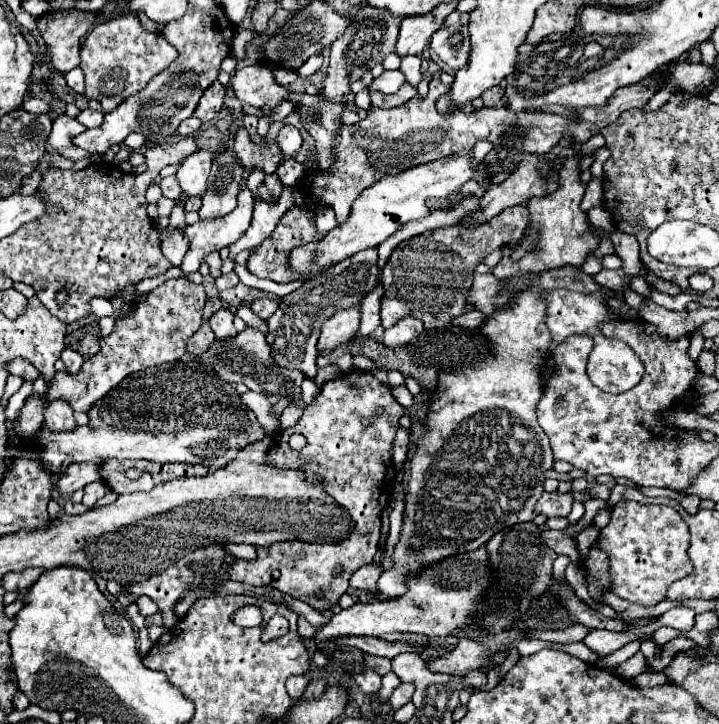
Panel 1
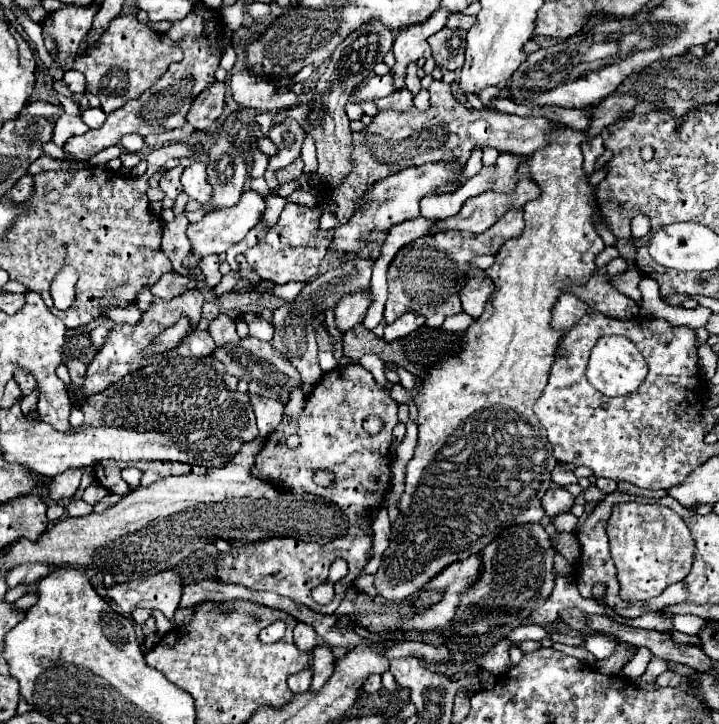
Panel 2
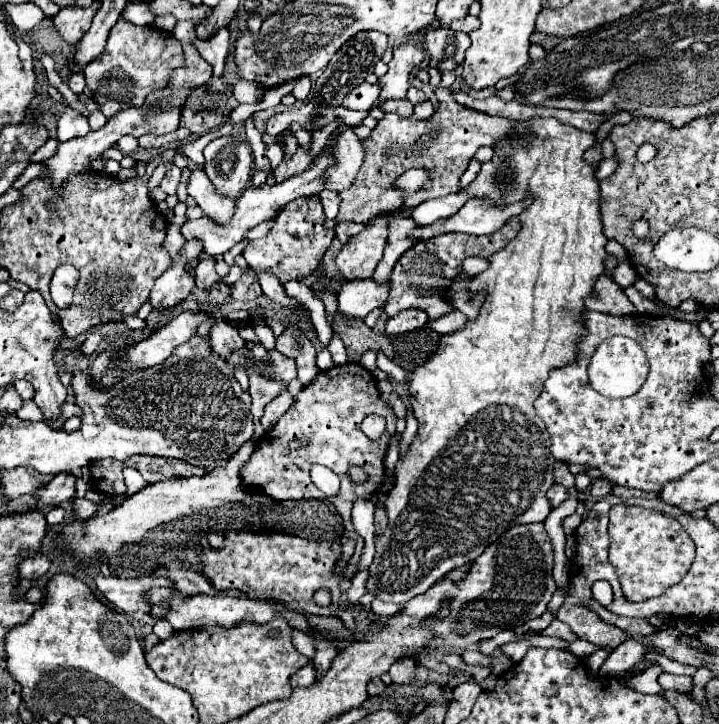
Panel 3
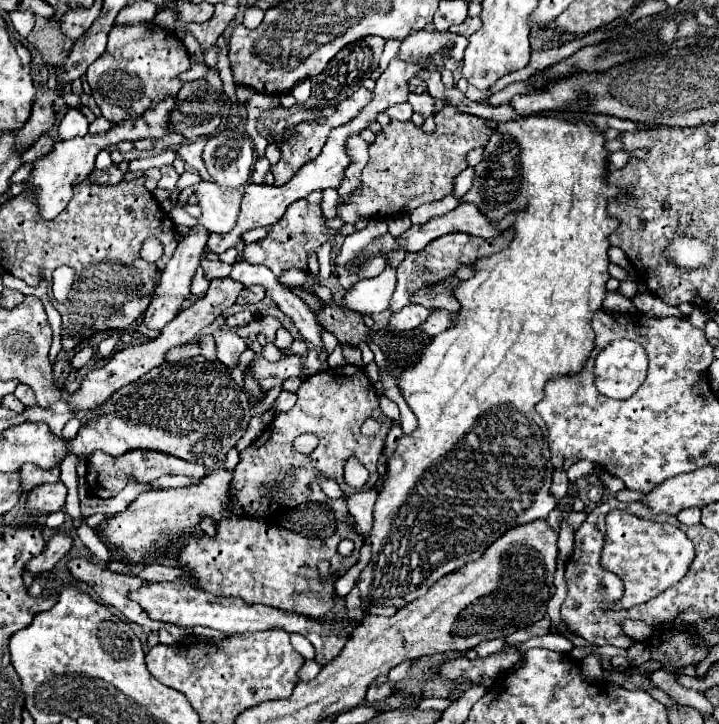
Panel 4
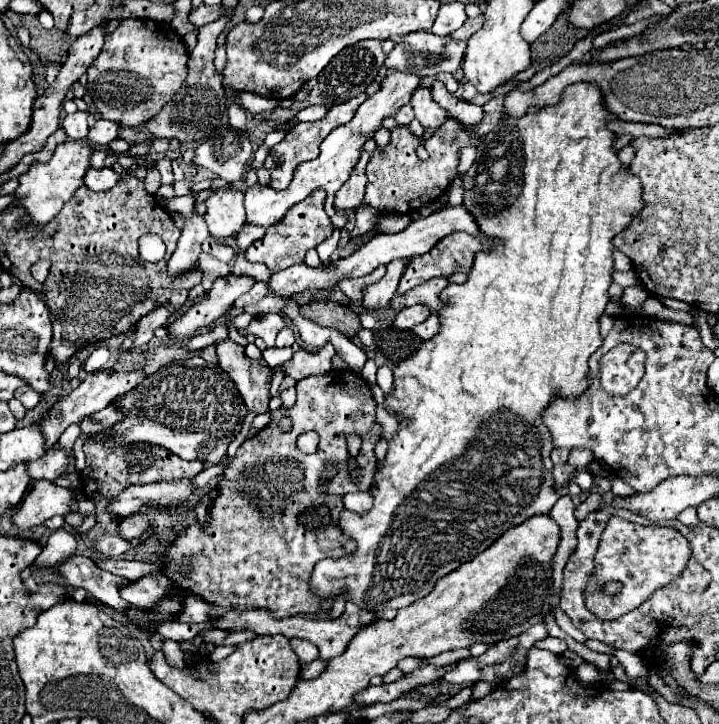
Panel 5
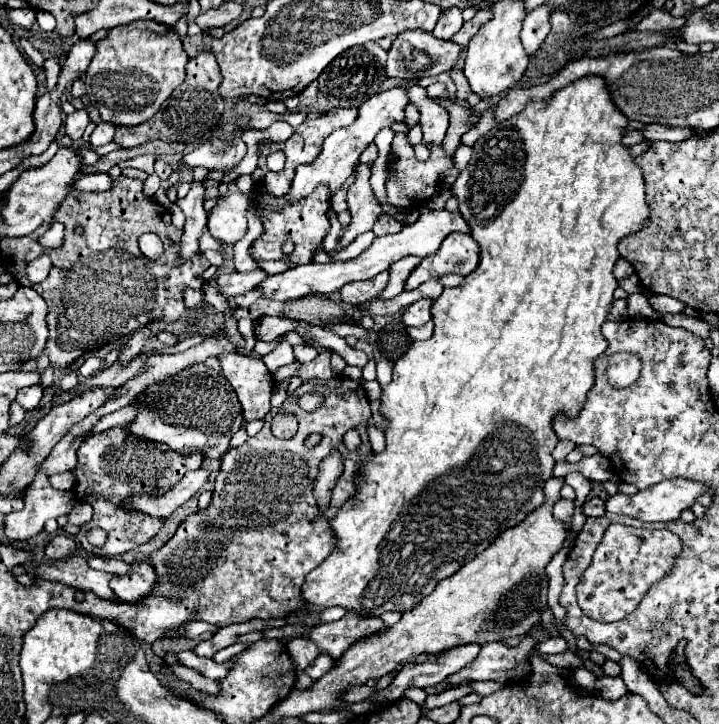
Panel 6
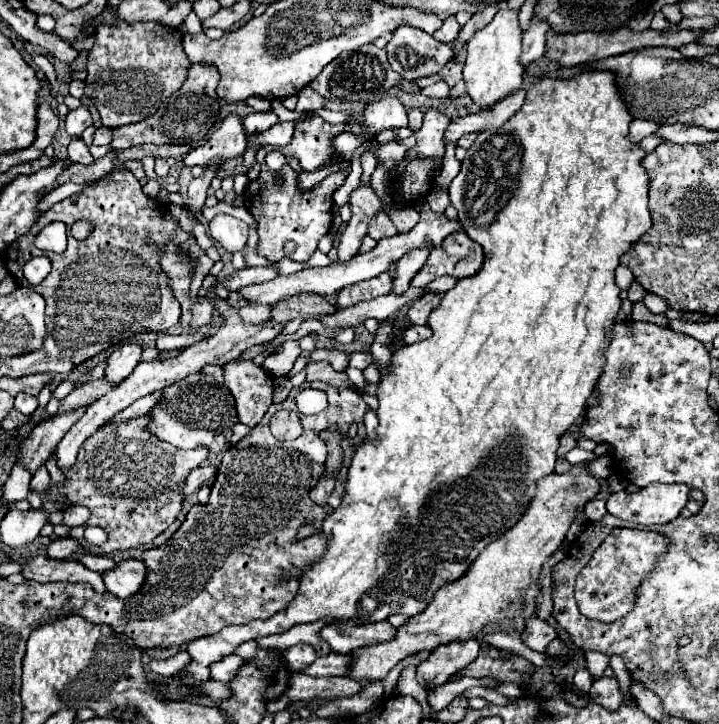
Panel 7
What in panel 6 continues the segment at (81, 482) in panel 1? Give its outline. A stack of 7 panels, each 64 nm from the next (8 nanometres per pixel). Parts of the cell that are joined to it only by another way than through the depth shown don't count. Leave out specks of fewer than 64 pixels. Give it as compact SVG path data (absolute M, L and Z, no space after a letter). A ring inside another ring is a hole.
M38 472L24 492L24 510L4 516L4 534L12 542L30 540L44 528L46 520L68 514L74 504L76 496L72 492L54 490L48 476Z

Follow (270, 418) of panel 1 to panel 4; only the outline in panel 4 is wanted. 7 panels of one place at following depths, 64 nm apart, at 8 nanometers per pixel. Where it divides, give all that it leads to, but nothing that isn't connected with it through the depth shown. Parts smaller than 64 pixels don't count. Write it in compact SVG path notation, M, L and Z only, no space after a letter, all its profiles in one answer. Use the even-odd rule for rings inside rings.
M282 390L280 392L280 396L278 396L278 400L276 400L276 408L272 410L274 414L276 412L284 412L284 410L290 410L292 406L294 406L294 402L296 402L296 392L286 392L286 390Z

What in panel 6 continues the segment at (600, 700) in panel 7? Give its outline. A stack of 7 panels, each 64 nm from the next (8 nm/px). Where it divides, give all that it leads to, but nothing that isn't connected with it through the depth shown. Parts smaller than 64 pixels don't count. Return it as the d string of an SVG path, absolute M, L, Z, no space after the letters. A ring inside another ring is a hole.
M602 676L602 678L598 678L598 682L596 682L596 692L598 692L604 700L614 702L614 700L622 698L628 690L626 690L626 684L624 684L624 680L622 680L620 676L618 676L618 678Z

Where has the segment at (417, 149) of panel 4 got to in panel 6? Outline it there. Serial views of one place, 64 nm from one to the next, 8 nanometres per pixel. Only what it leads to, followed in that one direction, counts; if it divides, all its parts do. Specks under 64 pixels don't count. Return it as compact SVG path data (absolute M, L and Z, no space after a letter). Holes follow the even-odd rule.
M396 134L394 142L392 142L392 150L396 152L396 160L394 164L390 164L390 174L386 180L386 190L388 190L388 202L396 208L404 208L404 210L414 210L418 208L418 204L426 204L436 192L438 192L438 182L444 176L444 172L448 168L452 168L452 158L446 156L442 146L432 146L430 148L430 156L426 162L418 162L414 156L414 148L408 142L406 134Z

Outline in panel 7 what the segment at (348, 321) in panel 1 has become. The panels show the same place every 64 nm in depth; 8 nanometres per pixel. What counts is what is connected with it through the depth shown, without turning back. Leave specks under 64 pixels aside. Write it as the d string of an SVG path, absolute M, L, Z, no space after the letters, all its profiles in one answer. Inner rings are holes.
M420 248L420 250L412 250L406 252L400 260L398 260L398 276L394 280L394 294L404 294L412 282L412 278L420 272L420 268L424 266L426 258L430 254L430 248Z

